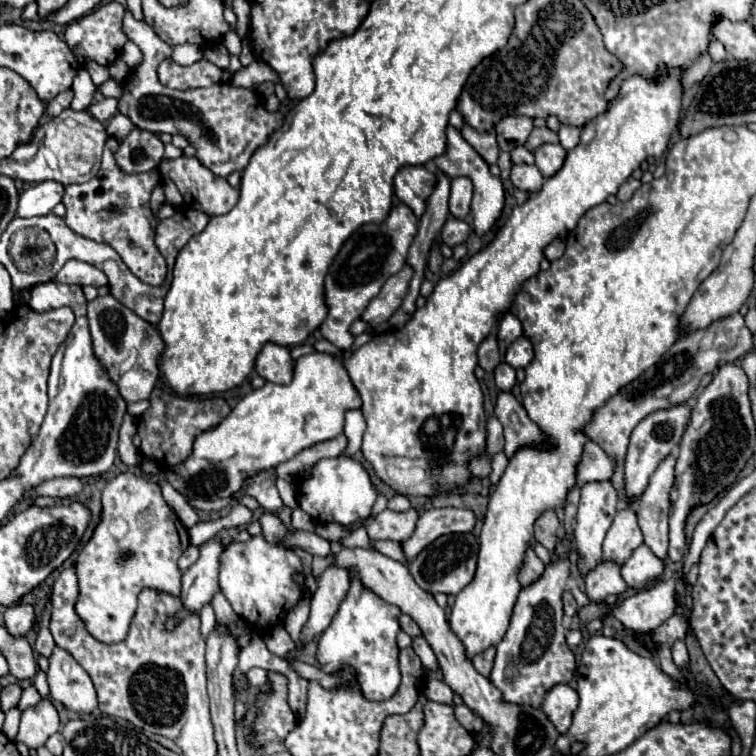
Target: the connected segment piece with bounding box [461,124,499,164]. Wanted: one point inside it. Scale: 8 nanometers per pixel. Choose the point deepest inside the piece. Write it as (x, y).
(484, 142)

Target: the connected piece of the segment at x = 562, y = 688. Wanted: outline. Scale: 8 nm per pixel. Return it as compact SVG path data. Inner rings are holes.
M557 684L547 692L541 708L549 716L549 720L555 724L555 728L561 734L565 734L571 726L577 706L579 706L577 692L569 684Z

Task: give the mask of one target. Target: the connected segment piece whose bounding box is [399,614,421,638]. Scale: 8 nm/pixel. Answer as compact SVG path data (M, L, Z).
M401 614L401 618L399 618L399 624L401 624L401 630L405 630L411 638L413 636L419 636L421 634L421 628L407 616L407 614Z

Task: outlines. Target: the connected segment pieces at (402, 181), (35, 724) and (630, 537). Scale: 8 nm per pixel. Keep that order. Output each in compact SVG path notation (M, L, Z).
M405 166L395 174L395 196L407 204L419 218L425 212L425 200L433 192L437 176L425 166Z
M41 700L37 706L27 708L21 714L21 726L19 726L17 740L27 744L31 750L37 750L39 746L47 742L51 734L59 730L59 726L61 722L59 722L55 706L49 700Z
M621 508L615 514L615 520L603 544L605 562L615 562L617 566L623 566L633 550L643 544L641 530L637 528L637 516L633 516L633 510L635 508Z

